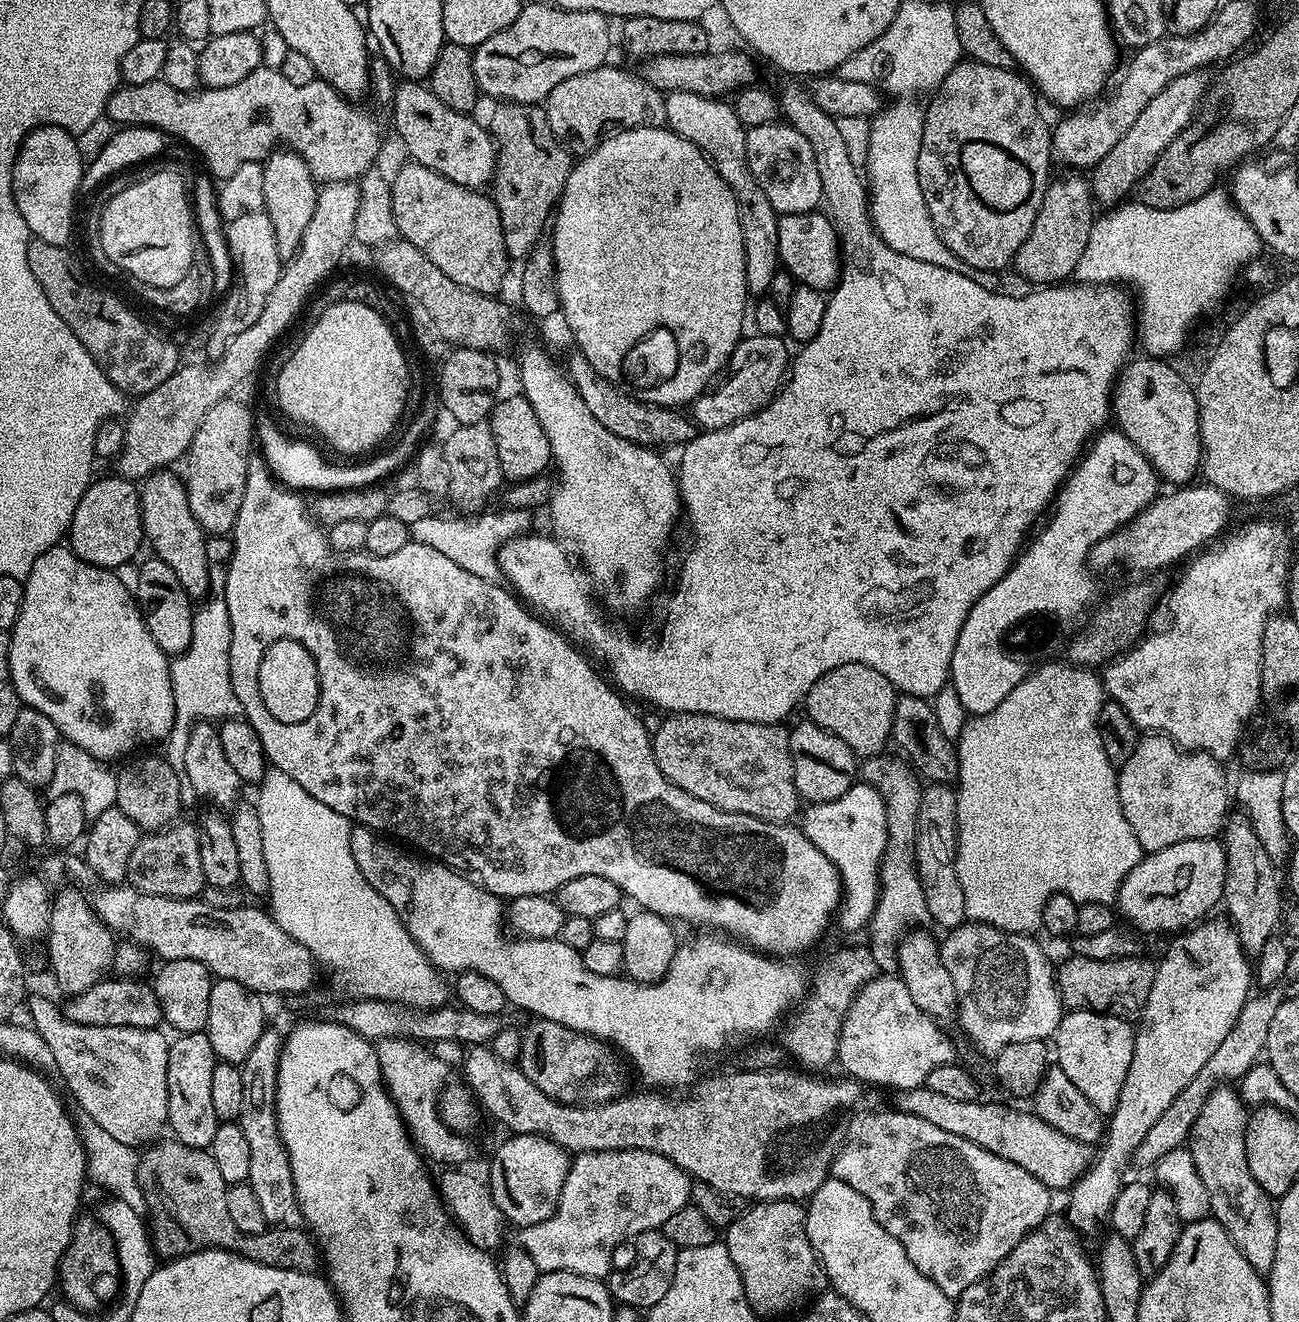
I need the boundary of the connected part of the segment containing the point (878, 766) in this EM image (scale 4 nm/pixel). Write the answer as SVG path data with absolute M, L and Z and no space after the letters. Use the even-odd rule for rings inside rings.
M881 754L865 759L862 764L863 783L871 784L884 799L888 841L884 857L880 860L880 894L876 899L876 912L870 921L872 940L870 947L879 971L892 974L897 971L896 949L910 926L928 916L926 898L916 869L916 819L922 791L917 773L903 759ZM908 924L914 924L908 926Z

